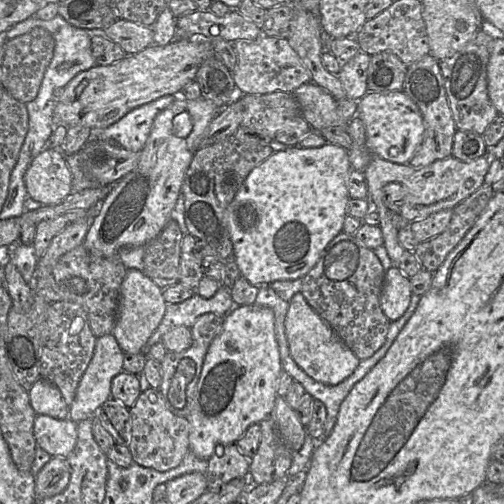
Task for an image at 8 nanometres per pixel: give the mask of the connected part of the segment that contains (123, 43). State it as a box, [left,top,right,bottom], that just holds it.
[103,18,154,55]

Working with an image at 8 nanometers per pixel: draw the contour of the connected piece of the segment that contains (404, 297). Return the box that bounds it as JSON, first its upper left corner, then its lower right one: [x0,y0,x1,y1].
[380,265,412,322]

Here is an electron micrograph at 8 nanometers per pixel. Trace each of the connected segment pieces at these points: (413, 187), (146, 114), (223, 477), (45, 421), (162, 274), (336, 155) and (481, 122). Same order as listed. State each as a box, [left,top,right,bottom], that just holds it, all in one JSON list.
[[364,155,490,264],[92,95,176,152],[206,443,250,488],[34,415,77,458],[143,219,183,289],[226,143,353,286],[439,28,499,135]]

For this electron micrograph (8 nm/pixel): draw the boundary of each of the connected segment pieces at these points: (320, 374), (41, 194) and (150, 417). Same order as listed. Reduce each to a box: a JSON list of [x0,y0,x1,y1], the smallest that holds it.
[[284,292,360,385],[24,147,72,206],[129,387,190,472]]

